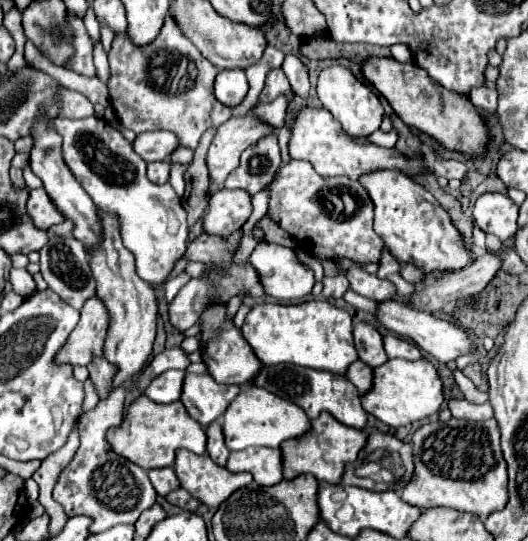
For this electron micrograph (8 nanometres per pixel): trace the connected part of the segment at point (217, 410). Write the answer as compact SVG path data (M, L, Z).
M186 374L180 402L202 426L214 422L240 392L240 386L222 386L210 374Z

